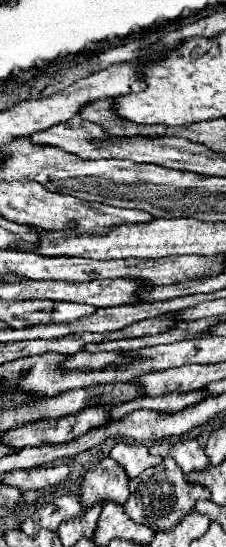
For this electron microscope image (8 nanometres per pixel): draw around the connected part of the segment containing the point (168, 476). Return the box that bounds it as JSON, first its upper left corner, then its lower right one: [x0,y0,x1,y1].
[124,455,210,531]

